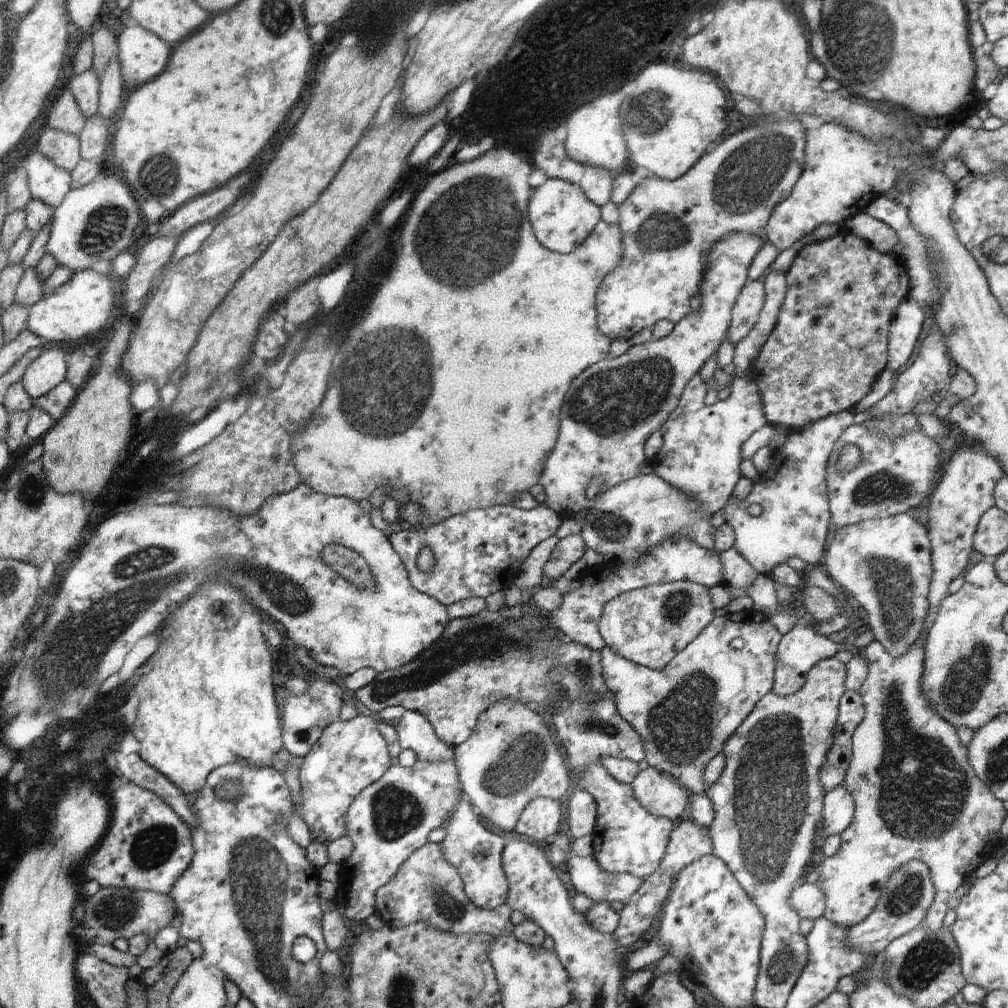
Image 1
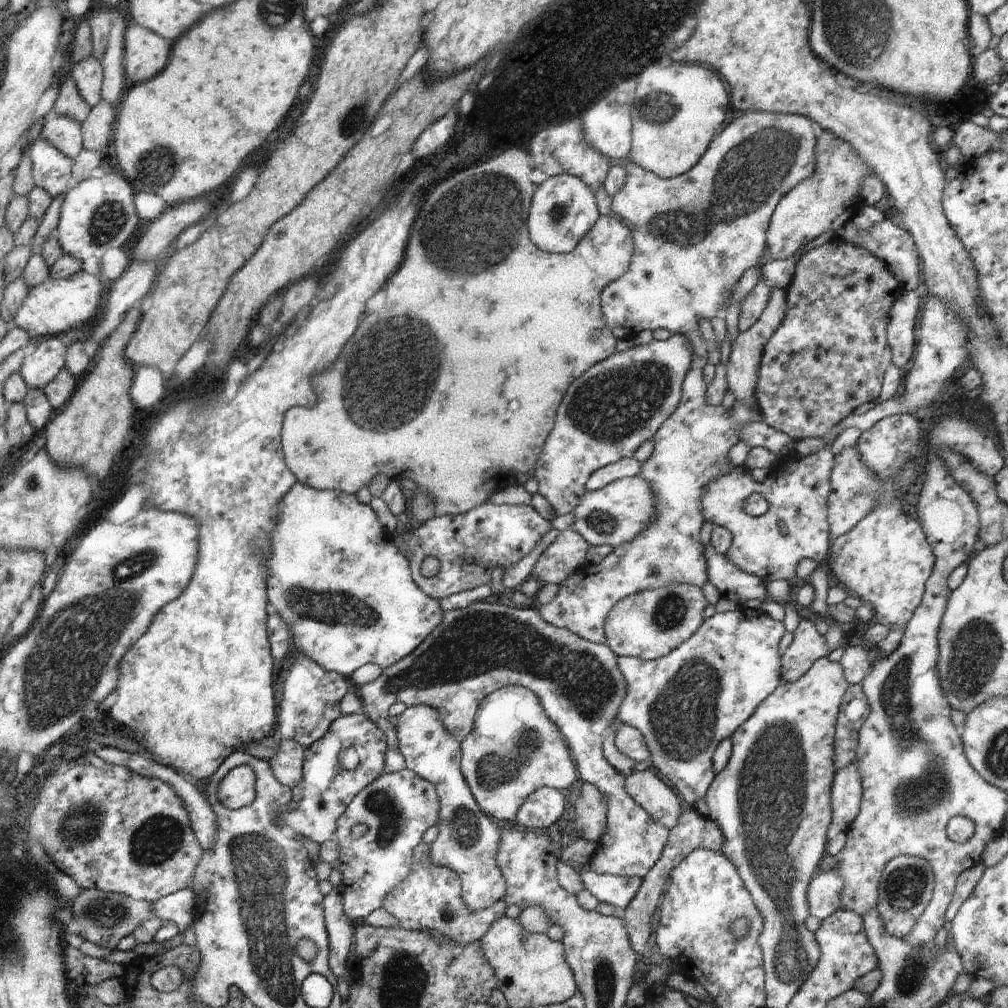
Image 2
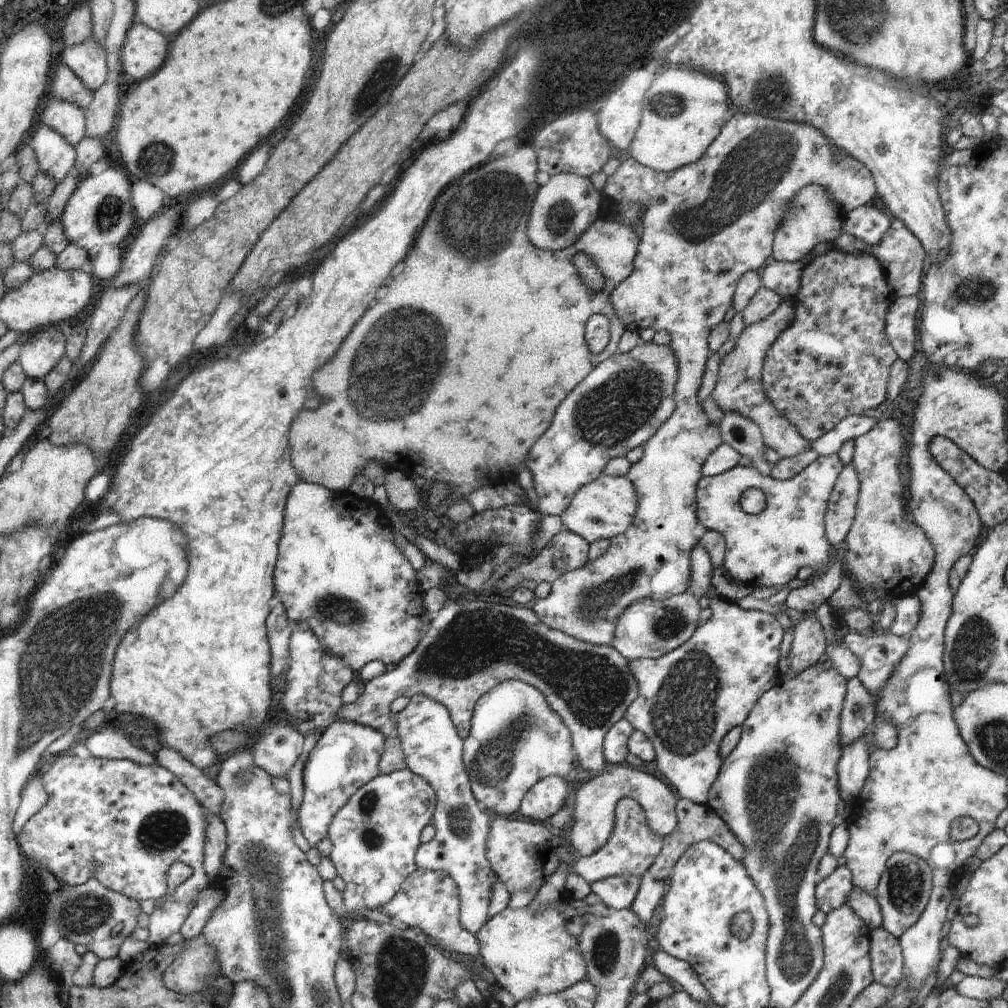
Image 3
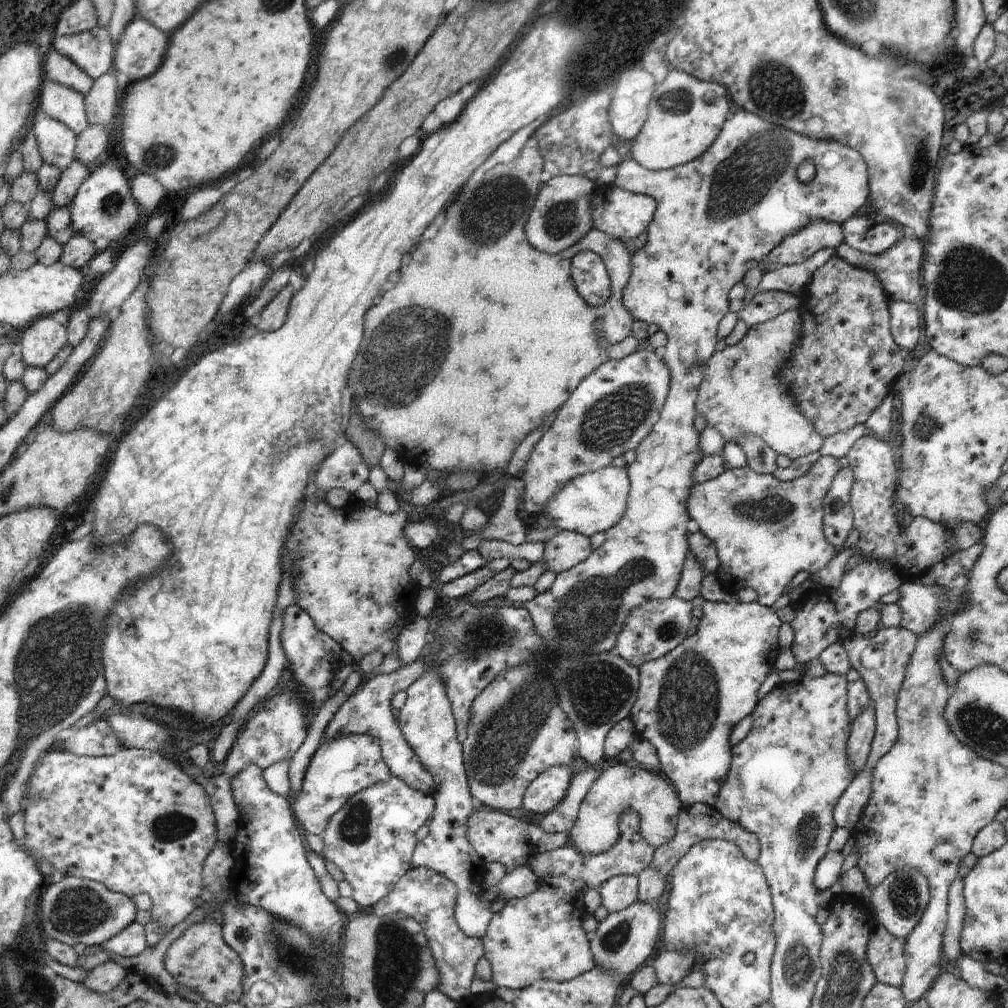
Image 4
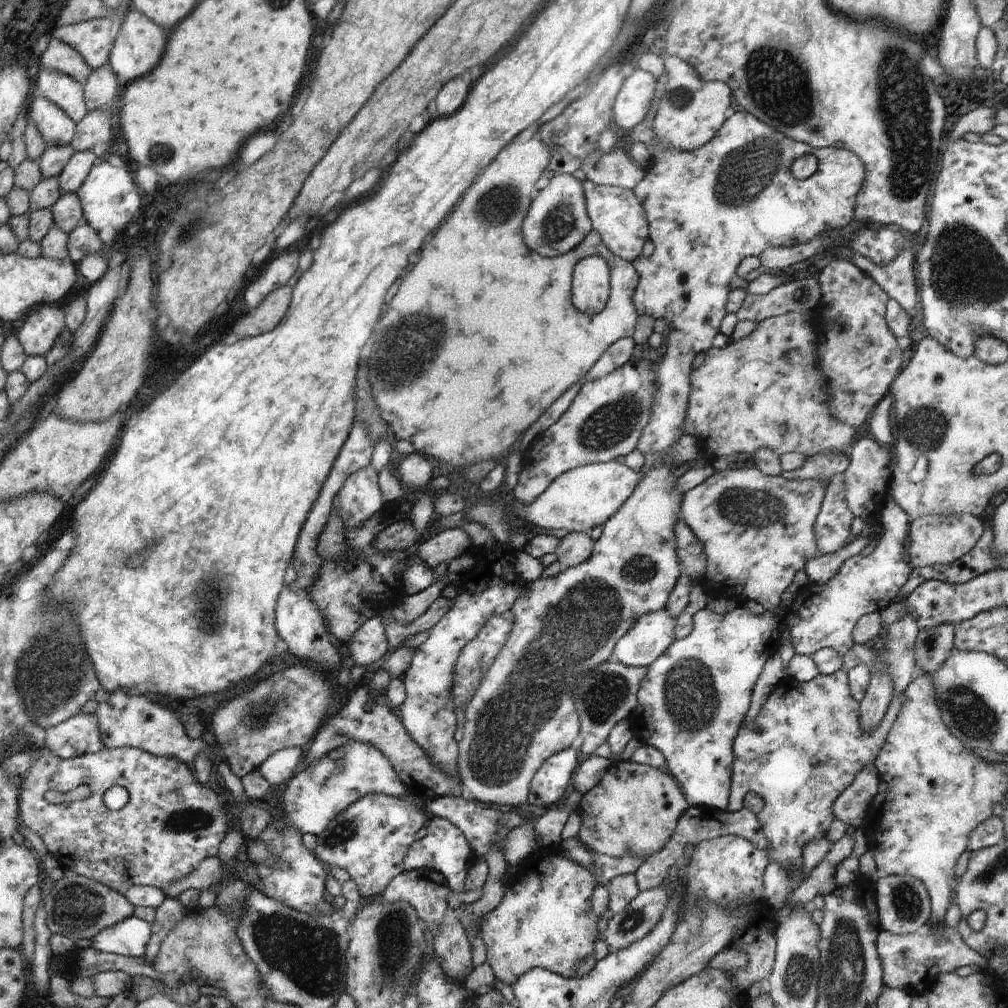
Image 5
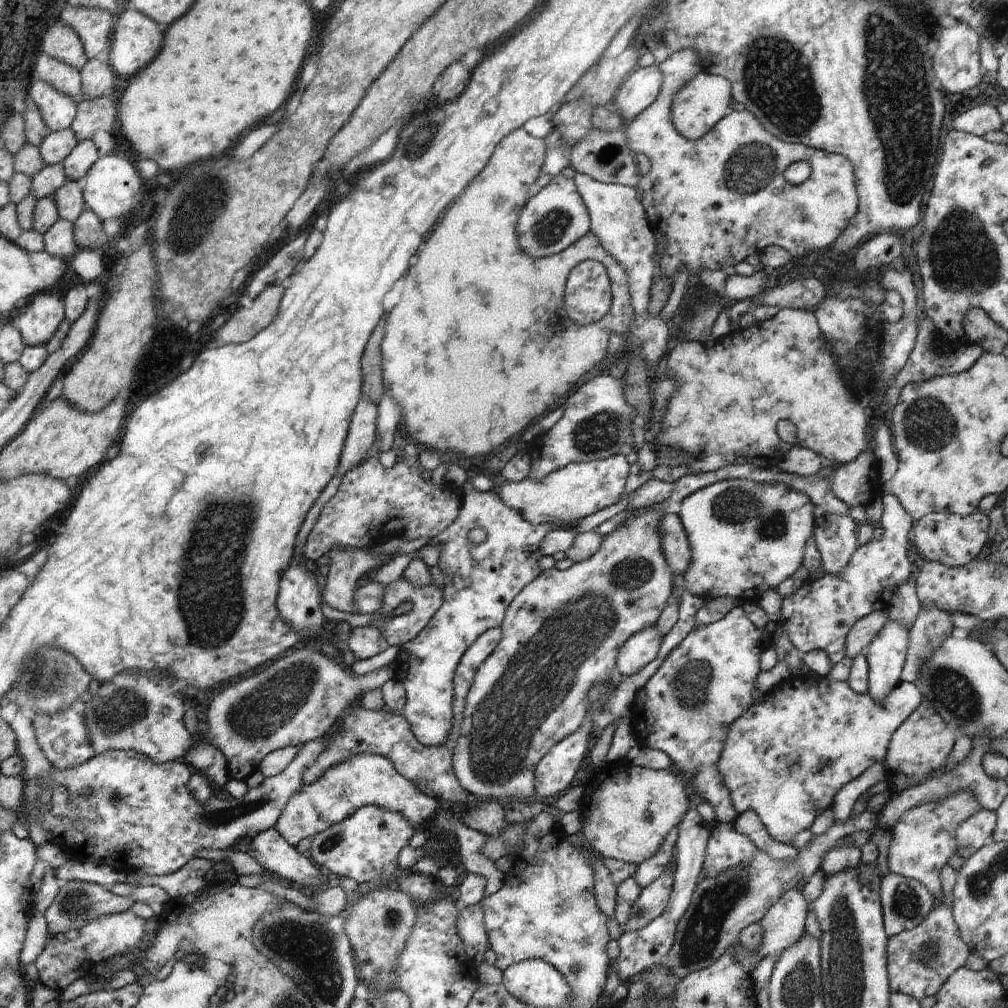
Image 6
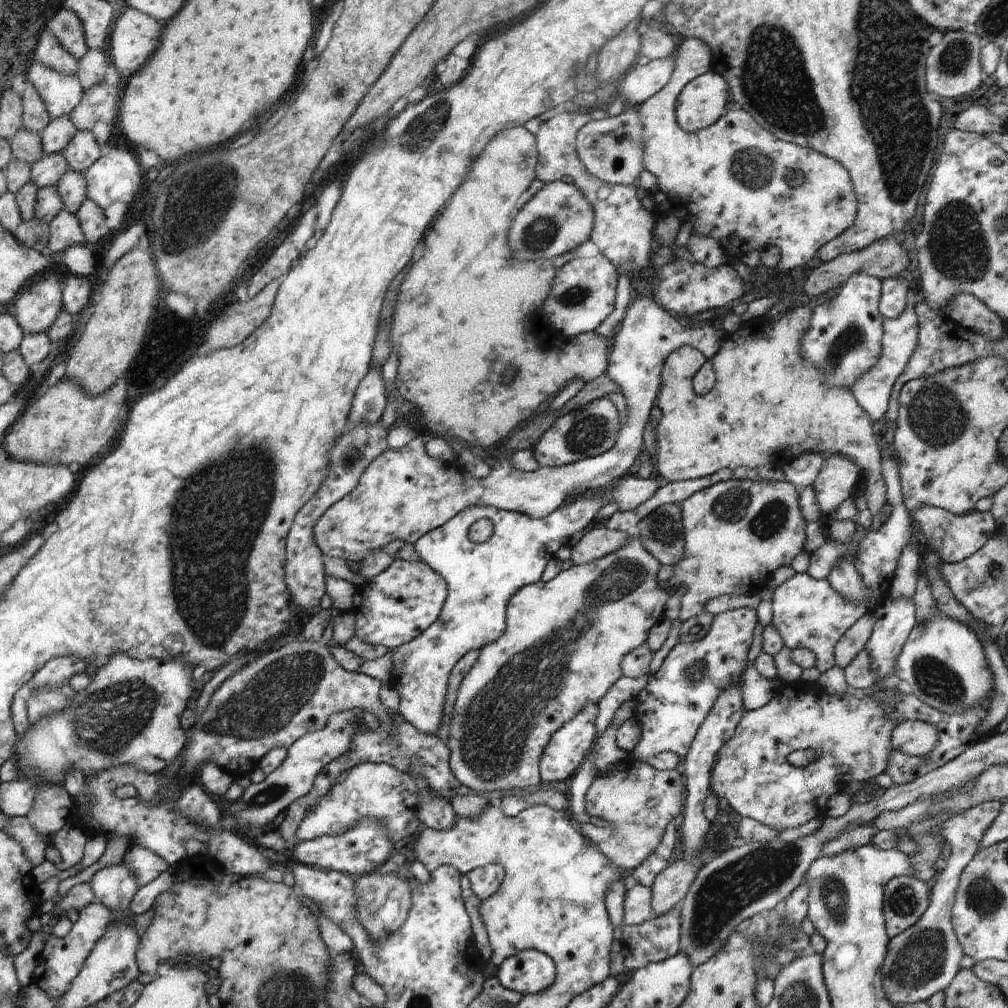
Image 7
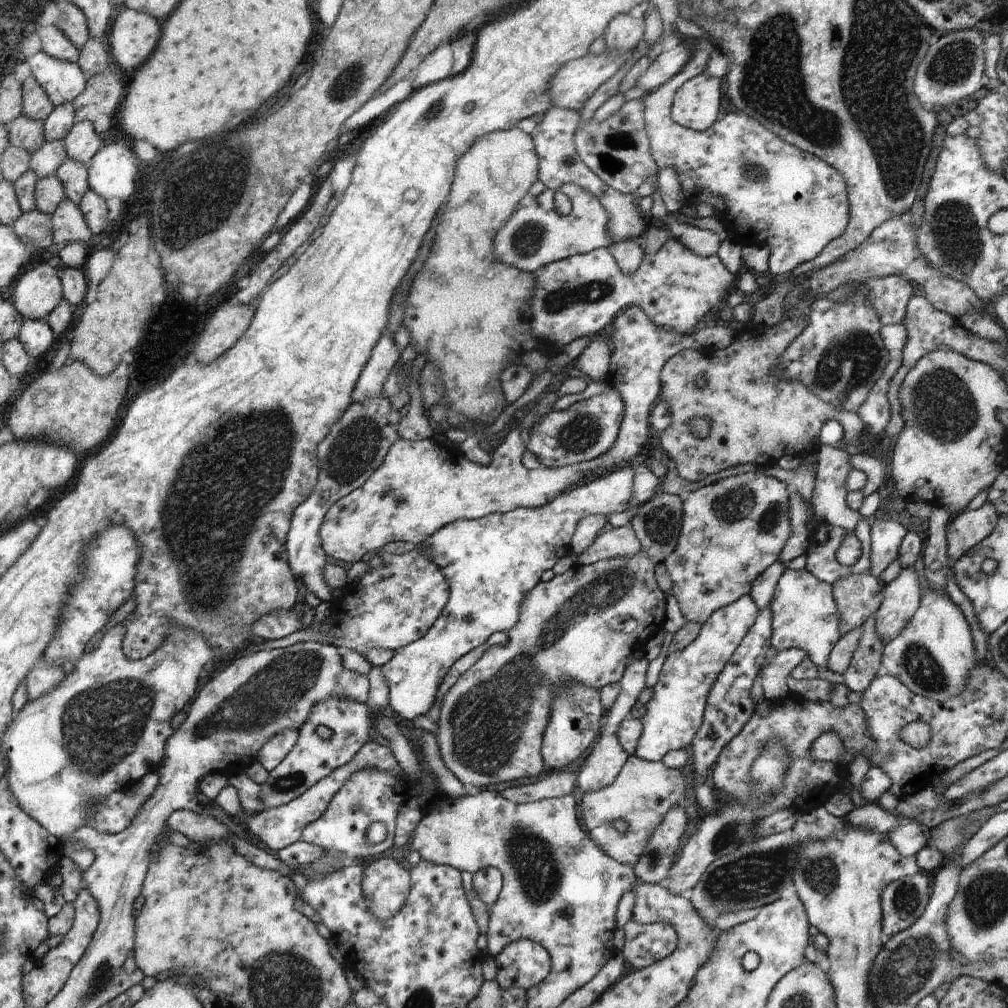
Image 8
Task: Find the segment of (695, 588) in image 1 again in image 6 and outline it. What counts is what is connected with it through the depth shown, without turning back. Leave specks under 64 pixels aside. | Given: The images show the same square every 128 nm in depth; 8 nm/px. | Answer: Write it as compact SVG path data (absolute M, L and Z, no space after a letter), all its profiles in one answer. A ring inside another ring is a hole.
M648 626L636 635L630 636L617 654L617 670L622 676L632 676L655 660L660 645L660 630L656 626Z

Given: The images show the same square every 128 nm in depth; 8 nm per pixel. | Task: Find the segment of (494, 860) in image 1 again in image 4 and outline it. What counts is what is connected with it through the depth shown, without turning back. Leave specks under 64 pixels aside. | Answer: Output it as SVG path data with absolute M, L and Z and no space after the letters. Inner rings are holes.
M425 659L427 664L427 671L417 680L414 681L412 686L409 686L405 691L407 694L406 702L400 709L398 714L397 725L402 731L404 740L407 745L412 749L412 752L417 756L419 763L431 775L437 788L432 796L435 800L435 809L432 813L432 820L430 823L430 832L422 841L418 841L413 855L411 856L411 863L414 867L429 868L434 872L445 876L451 880L457 888L457 897L455 904L455 919L462 929L464 934L469 937L476 937L481 939L488 928L490 919L493 917L493 910L488 901L480 900L486 888L485 883L488 882L488 868L485 860L472 848L470 844L467 830L470 815L476 810L478 804L474 797L471 795L466 771L463 763L463 746L456 739L454 724L454 715L451 709L448 695L446 694L446 687L444 681L439 677L439 673L433 664L433 661Z

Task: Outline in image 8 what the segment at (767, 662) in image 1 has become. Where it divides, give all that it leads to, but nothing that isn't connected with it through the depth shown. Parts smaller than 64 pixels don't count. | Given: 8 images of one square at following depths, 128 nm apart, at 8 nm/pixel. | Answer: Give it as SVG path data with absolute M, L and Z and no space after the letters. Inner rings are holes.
M749 594L741 596L736 602L714 611L703 622L700 634L692 644L666 658L658 682L652 687L653 695L645 704L646 714L640 718L643 733L634 756L647 761L661 761L667 752L679 751L691 744L702 724L712 685L754 624L759 611Z

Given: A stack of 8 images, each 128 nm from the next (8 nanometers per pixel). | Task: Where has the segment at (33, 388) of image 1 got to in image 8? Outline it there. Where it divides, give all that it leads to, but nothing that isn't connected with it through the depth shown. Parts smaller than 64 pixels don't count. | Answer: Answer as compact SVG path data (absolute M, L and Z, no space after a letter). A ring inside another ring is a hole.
M50 262L35 264L14 282L12 304L25 320L45 320L58 306L62 296L61 281Z

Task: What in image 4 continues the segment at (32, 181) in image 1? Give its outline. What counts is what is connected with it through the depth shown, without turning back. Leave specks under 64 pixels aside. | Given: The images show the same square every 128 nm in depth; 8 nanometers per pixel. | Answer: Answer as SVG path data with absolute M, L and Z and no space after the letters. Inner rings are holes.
M36 107L29 124L39 144L44 163L63 171L75 159L77 136L65 124L48 117Z

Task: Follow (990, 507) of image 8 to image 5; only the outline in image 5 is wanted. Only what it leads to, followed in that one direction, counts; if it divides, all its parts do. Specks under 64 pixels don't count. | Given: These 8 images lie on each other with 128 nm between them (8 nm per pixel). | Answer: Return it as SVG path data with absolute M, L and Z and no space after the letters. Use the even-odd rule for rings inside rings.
M969 514L926 515L912 521L908 558L914 567L950 564L970 552L985 531L981 519Z

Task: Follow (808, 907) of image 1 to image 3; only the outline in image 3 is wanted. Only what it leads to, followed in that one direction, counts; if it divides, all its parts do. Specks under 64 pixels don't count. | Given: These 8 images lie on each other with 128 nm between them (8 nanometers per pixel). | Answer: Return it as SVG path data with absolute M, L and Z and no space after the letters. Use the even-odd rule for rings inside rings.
M838 865L830 876L818 881L815 888L816 908L828 915L847 905L847 898L852 890L850 869L846 868L846 865Z

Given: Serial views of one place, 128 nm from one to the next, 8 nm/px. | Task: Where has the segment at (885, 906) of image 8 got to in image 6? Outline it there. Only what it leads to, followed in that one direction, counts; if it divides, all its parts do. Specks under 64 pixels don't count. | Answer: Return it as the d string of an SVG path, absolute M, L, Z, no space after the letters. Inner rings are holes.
M890 873L882 879L880 901L883 928L890 938L922 924L936 898L918 880Z

